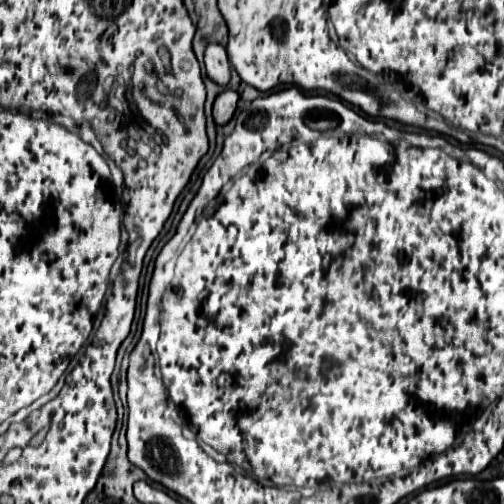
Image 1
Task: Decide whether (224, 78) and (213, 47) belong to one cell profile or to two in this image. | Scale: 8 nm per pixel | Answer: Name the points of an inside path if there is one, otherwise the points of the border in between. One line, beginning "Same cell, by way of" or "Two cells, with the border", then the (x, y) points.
Same cell, by way of (217, 68)

